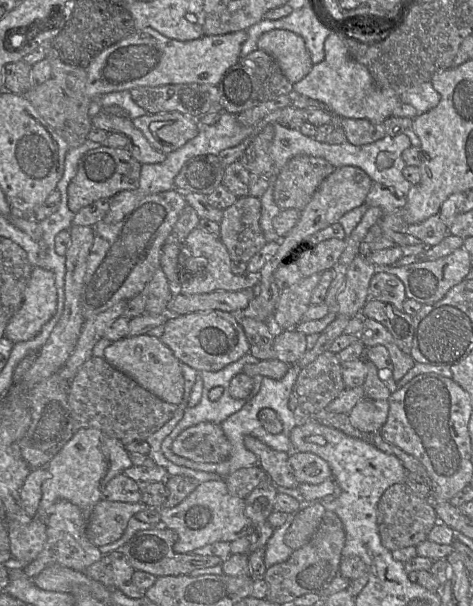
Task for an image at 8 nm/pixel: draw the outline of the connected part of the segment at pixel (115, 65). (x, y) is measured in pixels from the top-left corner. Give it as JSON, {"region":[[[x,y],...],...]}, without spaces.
{"region":[[[153,28],[137,30],[105,49],[86,68],[87,95],[90,100],[94,100],[107,93],[130,91],[139,87],[182,83],[218,86],[225,72],[239,61],[241,48],[247,36],[247,30],[241,30],[223,35],[203,35],[190,41],[179,41],[168,38]]]}

